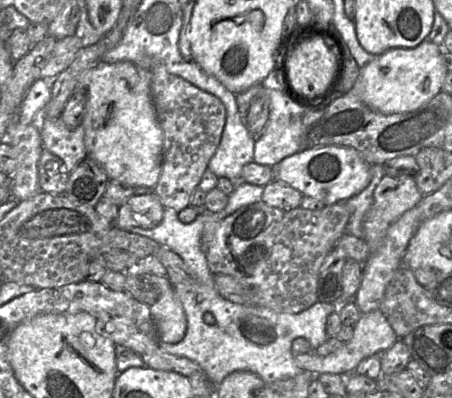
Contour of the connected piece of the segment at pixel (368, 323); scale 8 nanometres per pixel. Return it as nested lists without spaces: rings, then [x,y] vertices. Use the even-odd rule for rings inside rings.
[[[379,309],[362,313],[358,322],[353,327],[353,337],[337,351],[327,356],[318,356],[314,353],[294,354],[295,364],[302,370],[307,370],[314,374],[333,373],[348,375],[355,371],[361,360],[371,355],[380,354],[390,348],[398,339],[387,318]]]

